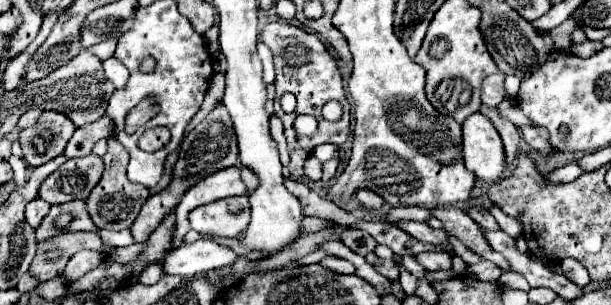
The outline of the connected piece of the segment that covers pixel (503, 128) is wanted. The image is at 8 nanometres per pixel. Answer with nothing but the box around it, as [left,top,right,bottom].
[480,106,520,164]

